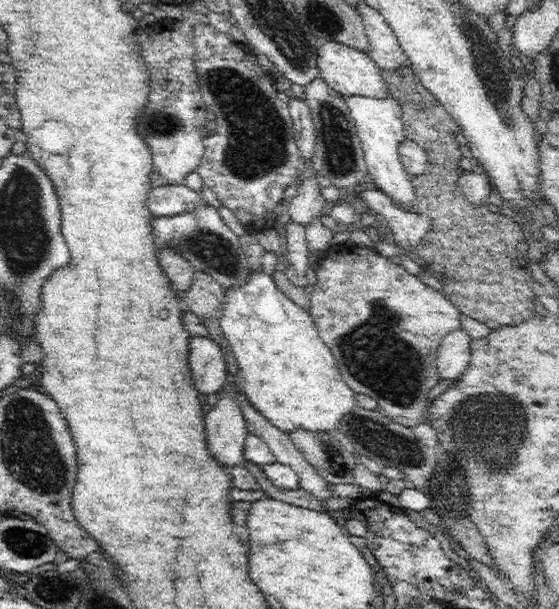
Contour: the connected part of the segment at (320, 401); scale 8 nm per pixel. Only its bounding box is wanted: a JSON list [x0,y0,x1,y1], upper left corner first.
[220,272,356,435]

